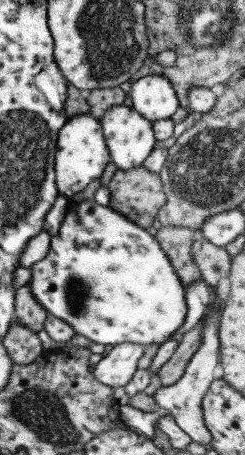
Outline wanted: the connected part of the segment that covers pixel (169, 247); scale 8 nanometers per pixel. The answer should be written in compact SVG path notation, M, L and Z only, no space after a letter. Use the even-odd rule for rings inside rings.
M162 225L156 238L185 288L192 282L203 281L191 253L192 243L198 238L197 231L185 226Z

